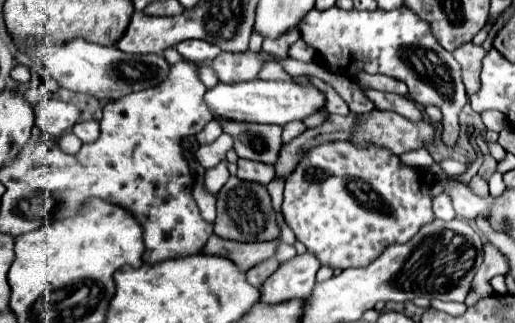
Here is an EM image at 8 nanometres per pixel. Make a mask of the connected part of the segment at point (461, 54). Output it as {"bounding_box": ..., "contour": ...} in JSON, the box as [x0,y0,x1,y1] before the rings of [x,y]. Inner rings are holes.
{"bounding_box":[453,43,487,95],"contour":[[[465,43],[461,49],[453,51],[453,57],[461,65],[461,77],[463,77],[467,95],[473,95],[479,91],[481,83],[477,83],[477,79],[481,73],[481,61],[483,61],[485,53],[487,51],[483,47],[475,47],[473,43]]]}

